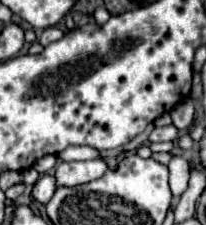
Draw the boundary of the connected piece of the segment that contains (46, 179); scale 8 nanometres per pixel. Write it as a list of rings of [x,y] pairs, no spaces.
[[[45,174],[45,176],[41,176],[37,182],[35,182],[35,186],[33,186],[33,198],[39,202],[39,204],[47,204],[49,200],[51,200],[51,196],[53,196],[53,192],[55,192],[55,178],[51,176],[51,174]]]

